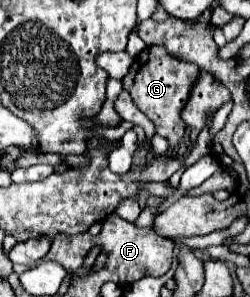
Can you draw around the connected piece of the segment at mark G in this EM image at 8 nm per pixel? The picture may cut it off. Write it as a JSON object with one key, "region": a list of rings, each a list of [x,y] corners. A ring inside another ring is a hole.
{"region":[[[145,47],[133,61],[129,73],[123,77],[123,89],[129,91],[133,103],[153,121],[155,131],[171,143],[171,149],[167,153],[173,153],[173,147],[181,141],[185,133],[185,123],[181,119],[181,111],[185,103],[189,101],[191,89],[199,77],[197,65],[189,65],[183,61],[177,61],[161,47]]]}

